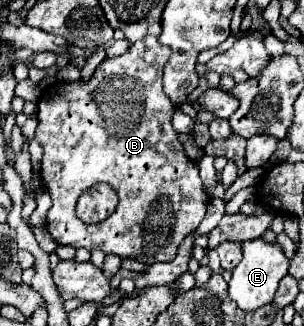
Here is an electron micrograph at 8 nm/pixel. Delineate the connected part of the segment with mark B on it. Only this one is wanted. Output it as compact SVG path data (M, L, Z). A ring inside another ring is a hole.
M146 37L144 41L138 41L138 43L132 43L132 47L122 55L122 57L114 57L114 59L104 59L98 69L94 71L92 79L88 83L80 83L80 81L74 81L74 83L56 83L48 89L44 89L40 101L38 101L38 127L36 127L36 139L38 143L44 147L44 161L42 161L42 171L40 171L40 179L42 179L42 185L44 189L50 193L52 197L52 207L48 211L48 217L46 217L46 229L48 233L52 235L52 239L60 245L72 245L74 249L100 249L104 251L106 255L108 253L114 253L122 259L130 257L130 259L136 259L144 265L152 265L152 263L158 263L158 261L172 261L176 257L176 251L178 247L182 245L182 241L194 233L200 225L200 221L204 219L206 215L206 203L208 203L208 193L204 191L204 185L200 181L200 175L198 175L198 163L192 163L188 159L188 155L184 153L184 147L182 143L178 141L178 135L176 131L172 129L172 115L174 115L174 105L172 101L168 101L166 93L162 91L162 67L166 65L168 61L168 49L164 49L164 45L158 43L158 37ZM96 183L108 183L110 187L114 187L114 191L118 191L120 195L120 203L118 203L118 209L100 225L86 225L82 223L78 217L76 217L76 197L80 197L88 187L96 185Z

